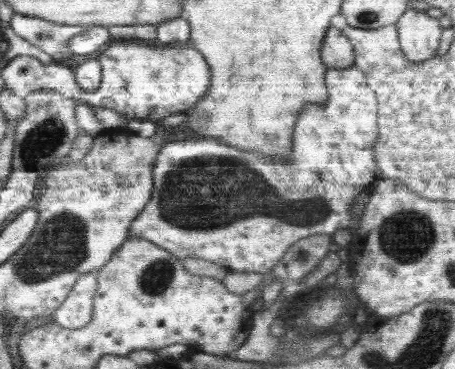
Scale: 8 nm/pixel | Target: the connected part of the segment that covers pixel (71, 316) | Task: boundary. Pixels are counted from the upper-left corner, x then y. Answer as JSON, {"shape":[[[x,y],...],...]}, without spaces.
{"shape":[[[100,271],[87,273],[71,292],[69,299],[58,309],[53,319],[67,330],[87,327],[95,320],[96,294],[99,290]]]}

